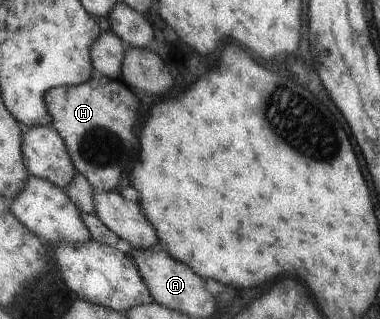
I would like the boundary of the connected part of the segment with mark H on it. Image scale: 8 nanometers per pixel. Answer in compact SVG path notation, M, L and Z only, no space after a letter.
M100 75L76 86L55 86L45 93L46 108L51 116L50 125L66 144L71 163L90 184L94 191L108 192L117 187L121 173L131 171L133 159L139 153L137 141L137 97L121 80L114 80Z

